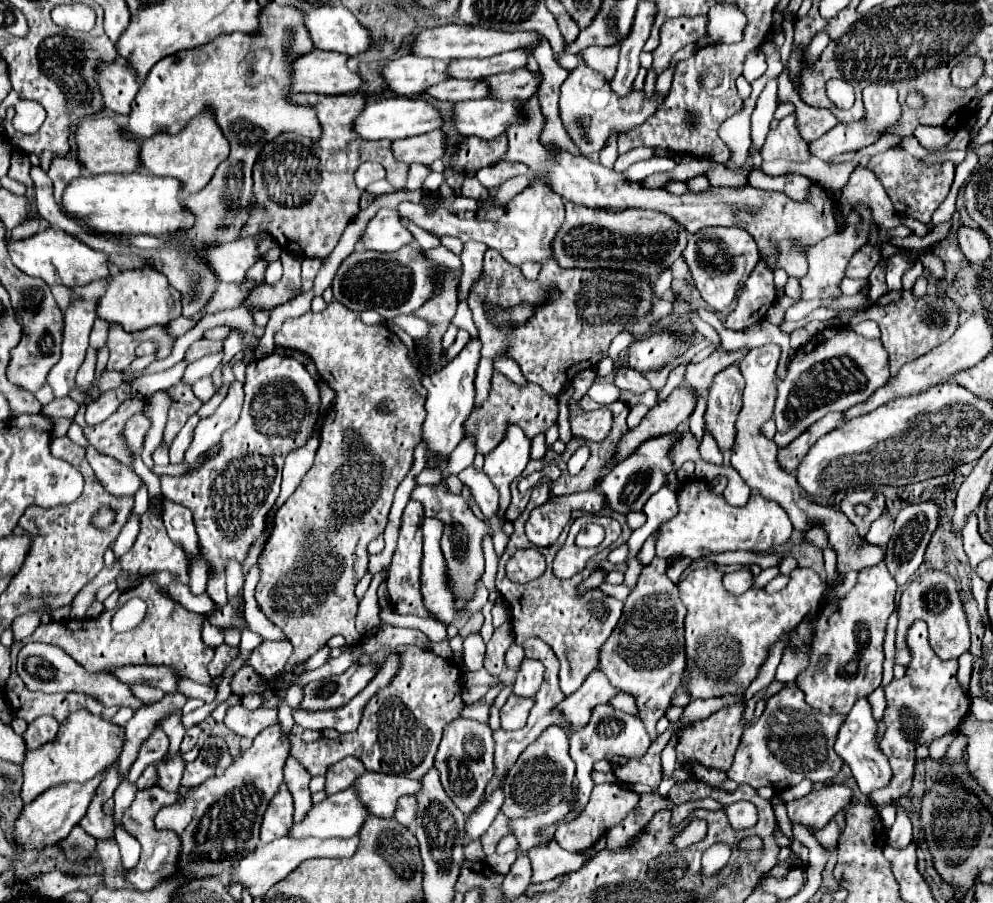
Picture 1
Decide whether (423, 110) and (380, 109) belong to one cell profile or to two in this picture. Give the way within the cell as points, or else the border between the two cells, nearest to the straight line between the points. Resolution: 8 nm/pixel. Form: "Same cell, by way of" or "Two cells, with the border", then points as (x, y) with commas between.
Same cell, by way of (418, 113)

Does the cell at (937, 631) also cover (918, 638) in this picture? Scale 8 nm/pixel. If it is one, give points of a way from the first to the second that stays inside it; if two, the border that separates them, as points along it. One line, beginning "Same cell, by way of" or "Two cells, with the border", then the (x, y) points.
Two cells, with the border (912, 657), (906, 639), (910, 628), (917, 621), (924, 621), (928, 625), (928, 640), (931, 649), (936, 653)

